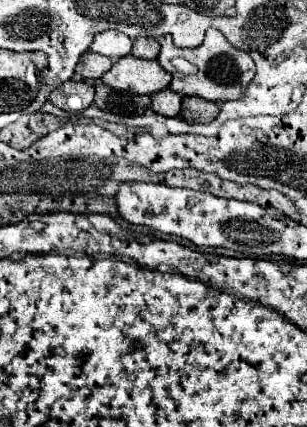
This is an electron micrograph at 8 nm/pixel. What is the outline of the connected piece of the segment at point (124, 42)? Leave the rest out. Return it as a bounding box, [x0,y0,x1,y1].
[90,29,132,61]

